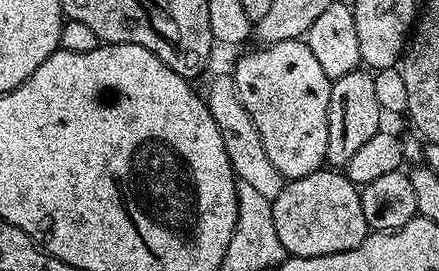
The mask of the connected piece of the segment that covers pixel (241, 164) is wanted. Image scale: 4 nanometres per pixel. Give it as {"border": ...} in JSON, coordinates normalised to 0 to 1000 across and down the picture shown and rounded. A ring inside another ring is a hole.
{"border":[[[513,266],[499,277],[462,358],[467,380],[476,387],[481,443],[490,443],[490,472],[499,472],[508,546],[517,546],[517,590],[526,590],[526,620],[540,668],[563,679],[569,694],[583,694],[595,720],[608,723],[615,738],[636,723],[654,664],[636,635],[636,620],[617,605],[608,557],[599,550],[590,487],[581,472],[581,443],[572,443],[563,399],[554,399],[544,369],[528,269]]]}

